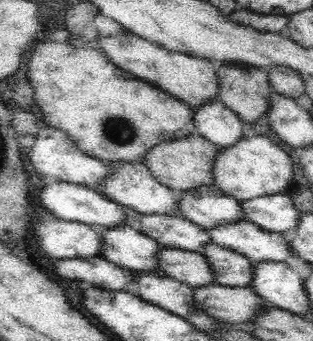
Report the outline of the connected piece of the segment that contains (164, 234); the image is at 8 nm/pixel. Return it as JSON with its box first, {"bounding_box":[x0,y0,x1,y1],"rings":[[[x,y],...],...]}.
{"bounding_box":[139,215,212,253],"rings":[[[142,215],[139,223],[143,234],[165,248],[202,253],[204,247],[212,242],[207,230],[183,217]]]}

